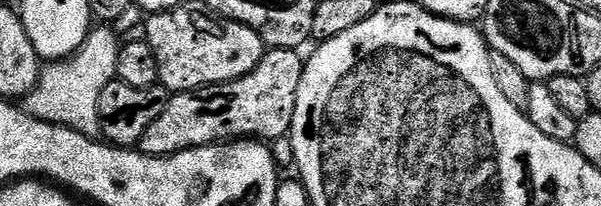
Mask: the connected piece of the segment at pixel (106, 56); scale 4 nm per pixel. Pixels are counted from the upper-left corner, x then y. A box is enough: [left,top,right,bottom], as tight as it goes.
[18,25,121,140]

